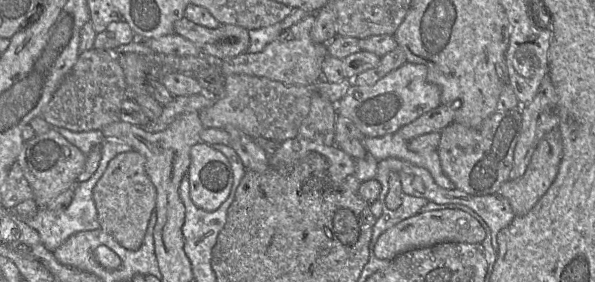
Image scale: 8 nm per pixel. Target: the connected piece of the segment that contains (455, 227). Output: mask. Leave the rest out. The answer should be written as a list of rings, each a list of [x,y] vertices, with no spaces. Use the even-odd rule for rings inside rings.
[[[427,211],[403,220],[382,233],[374,246],[374,254],[379,259],[392,261],[412,249],[431,247],[440,243],[482,243],[485,236],[484,227],[464,211]]]

